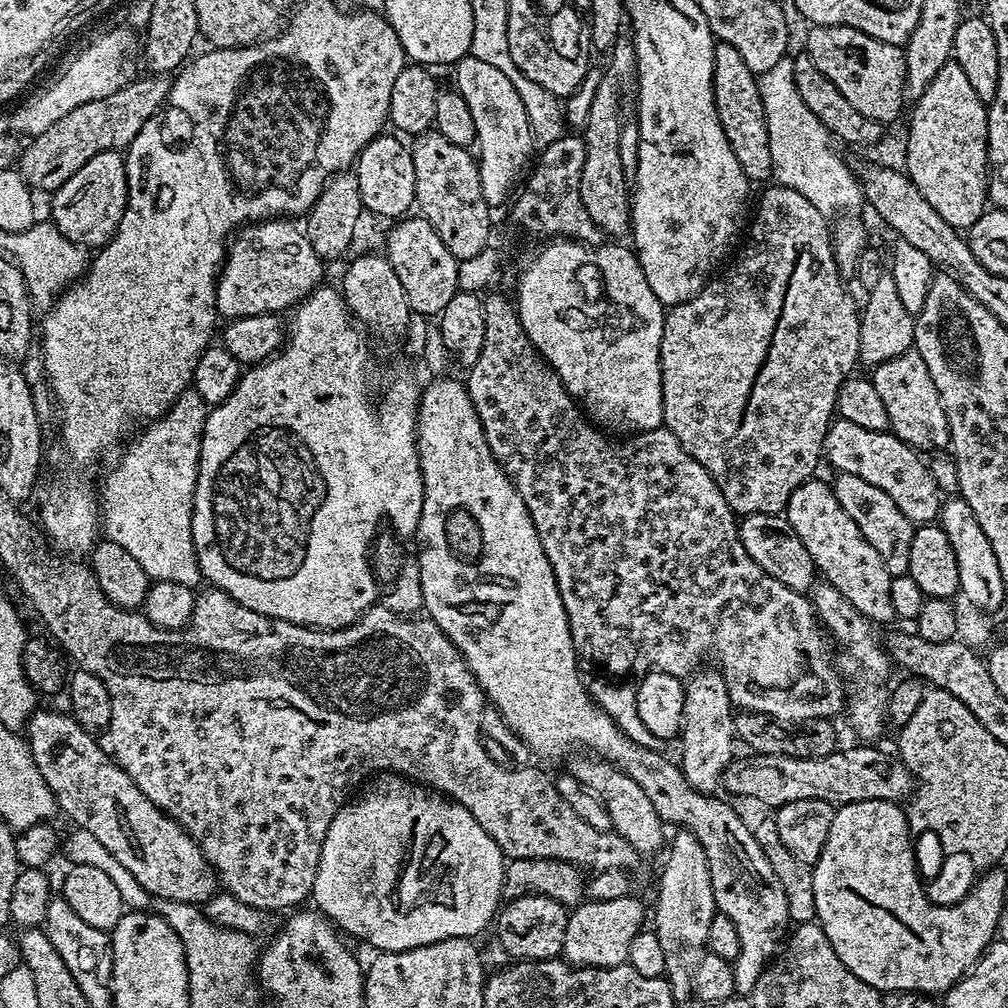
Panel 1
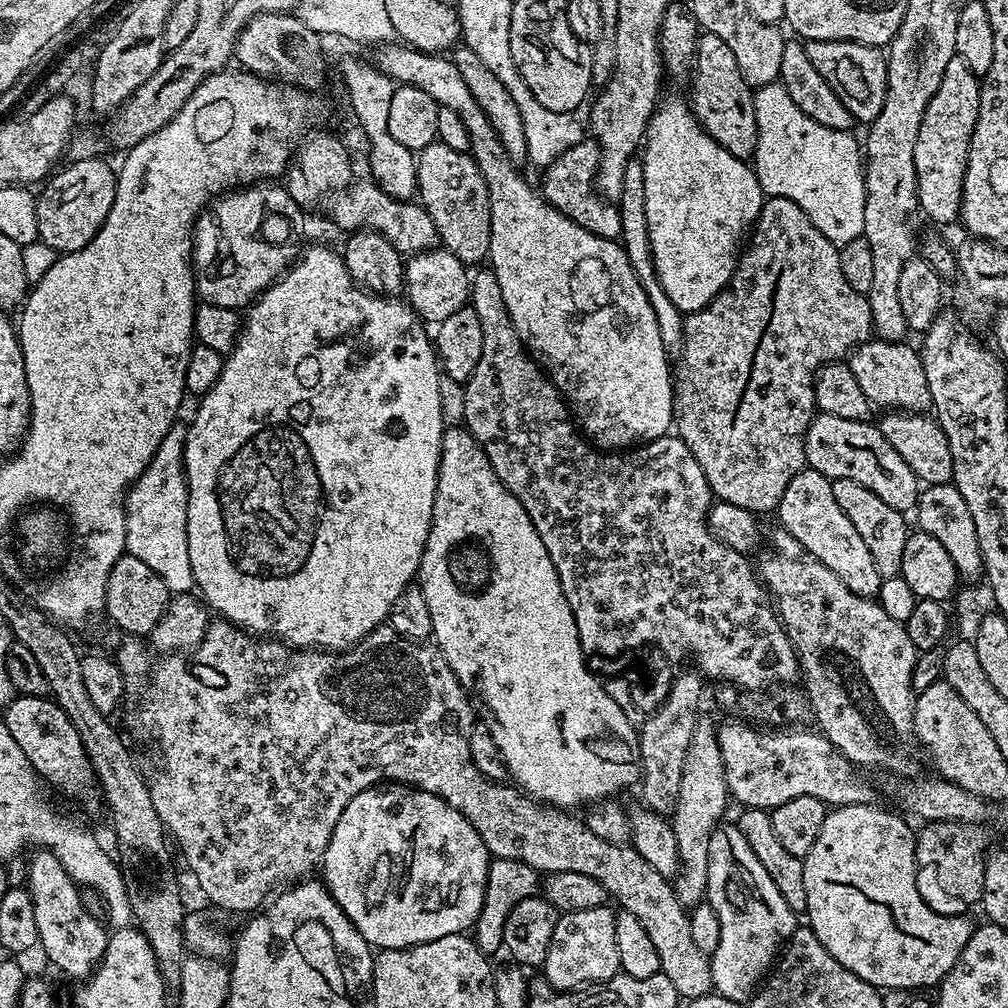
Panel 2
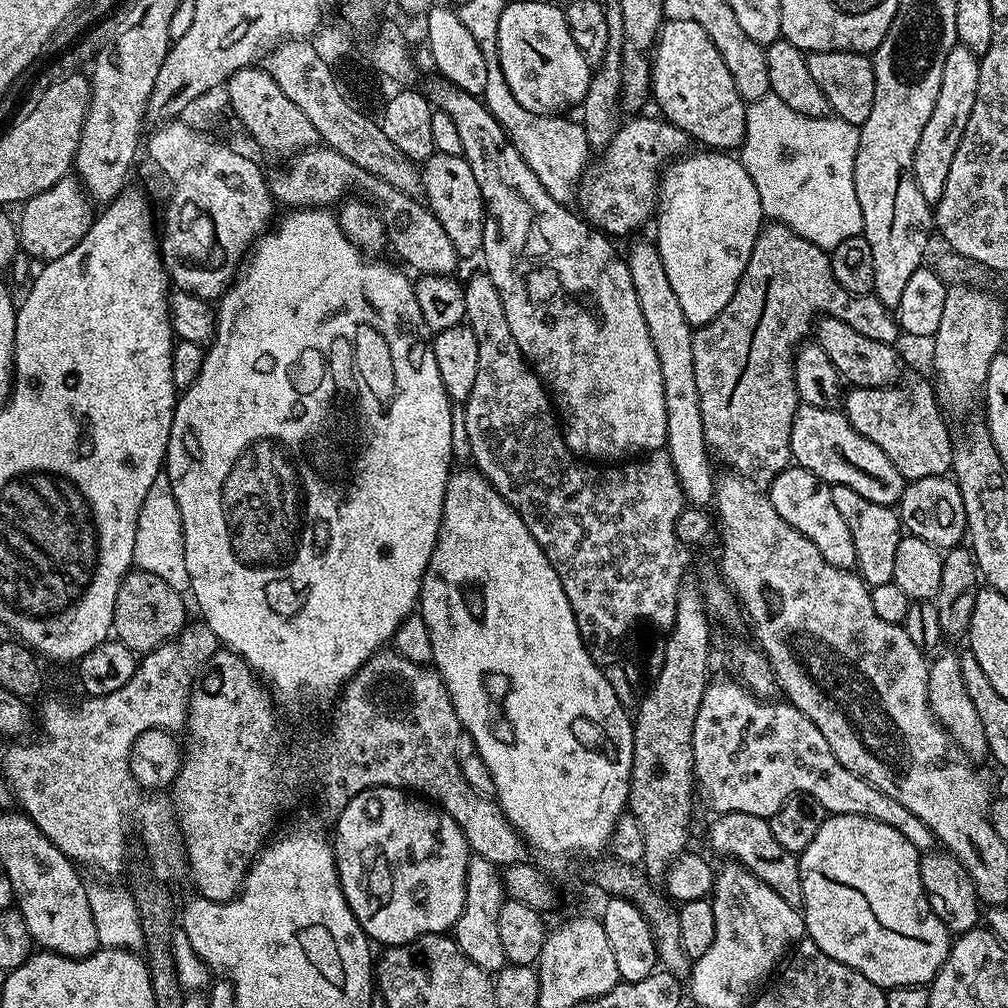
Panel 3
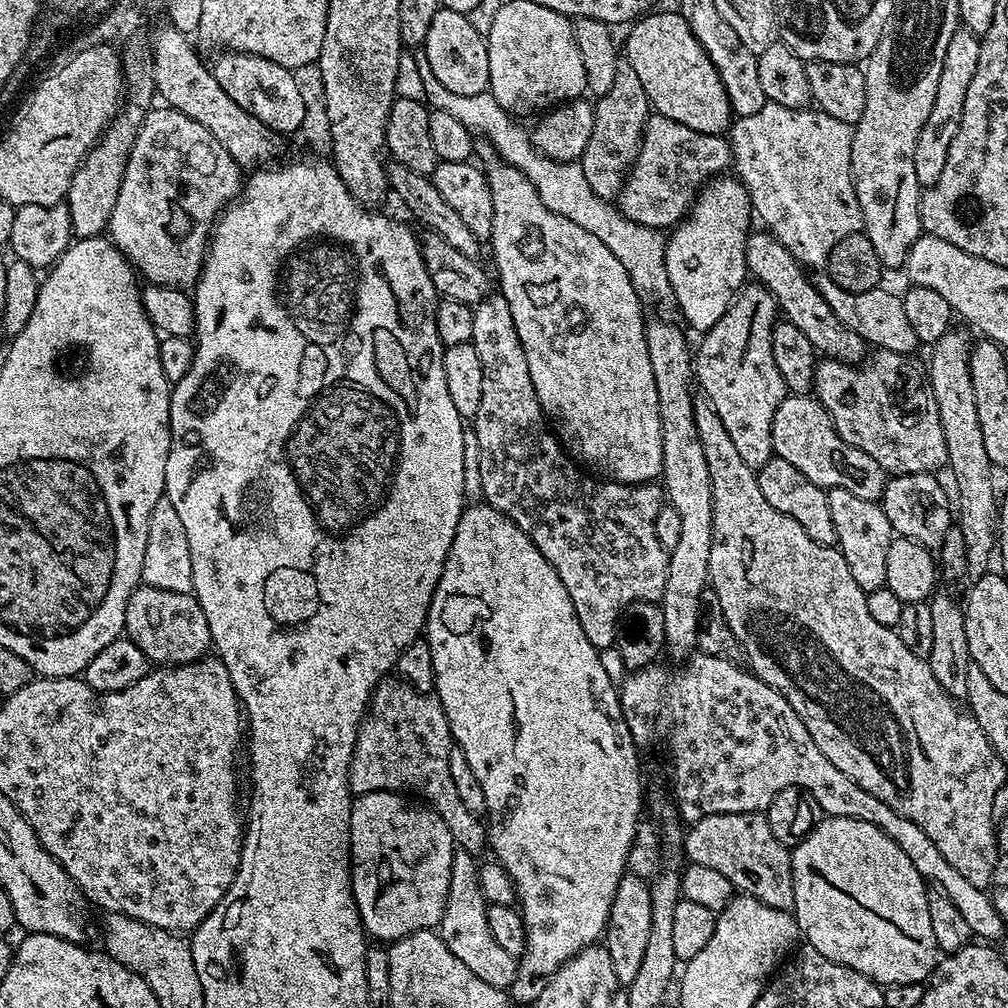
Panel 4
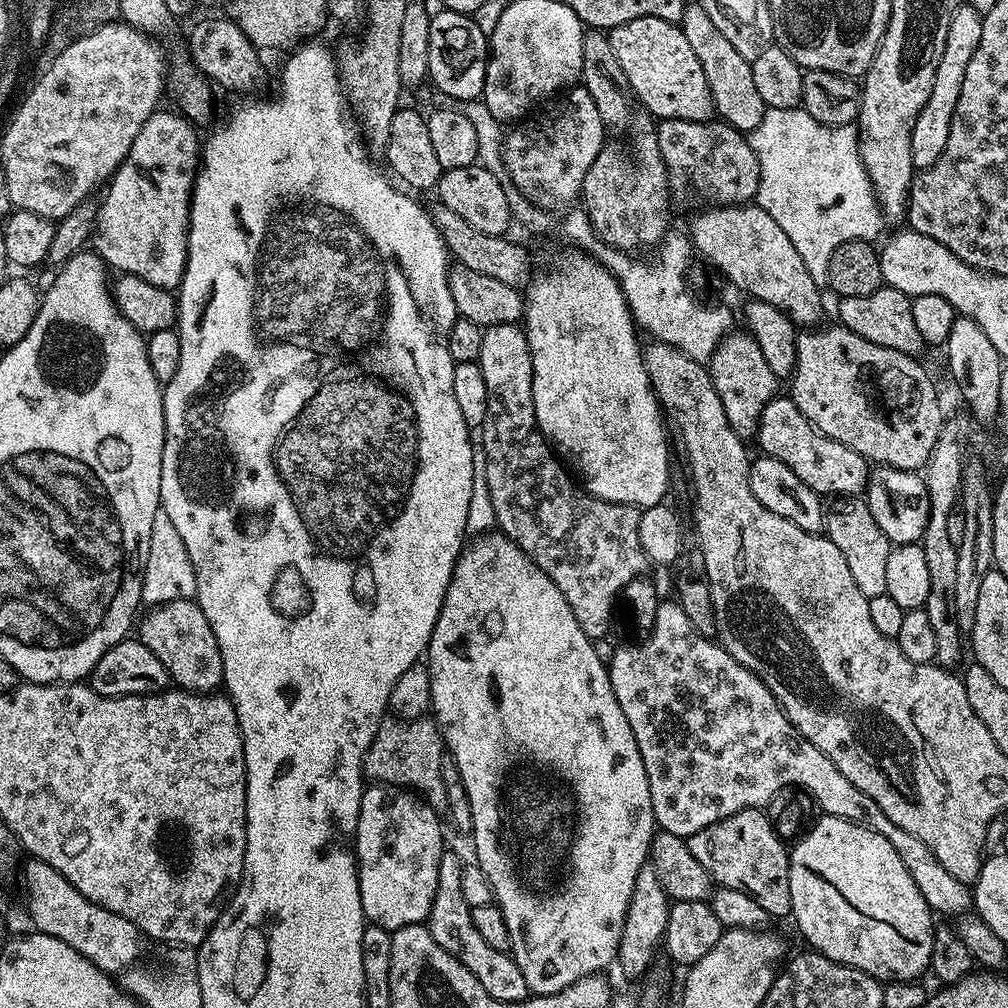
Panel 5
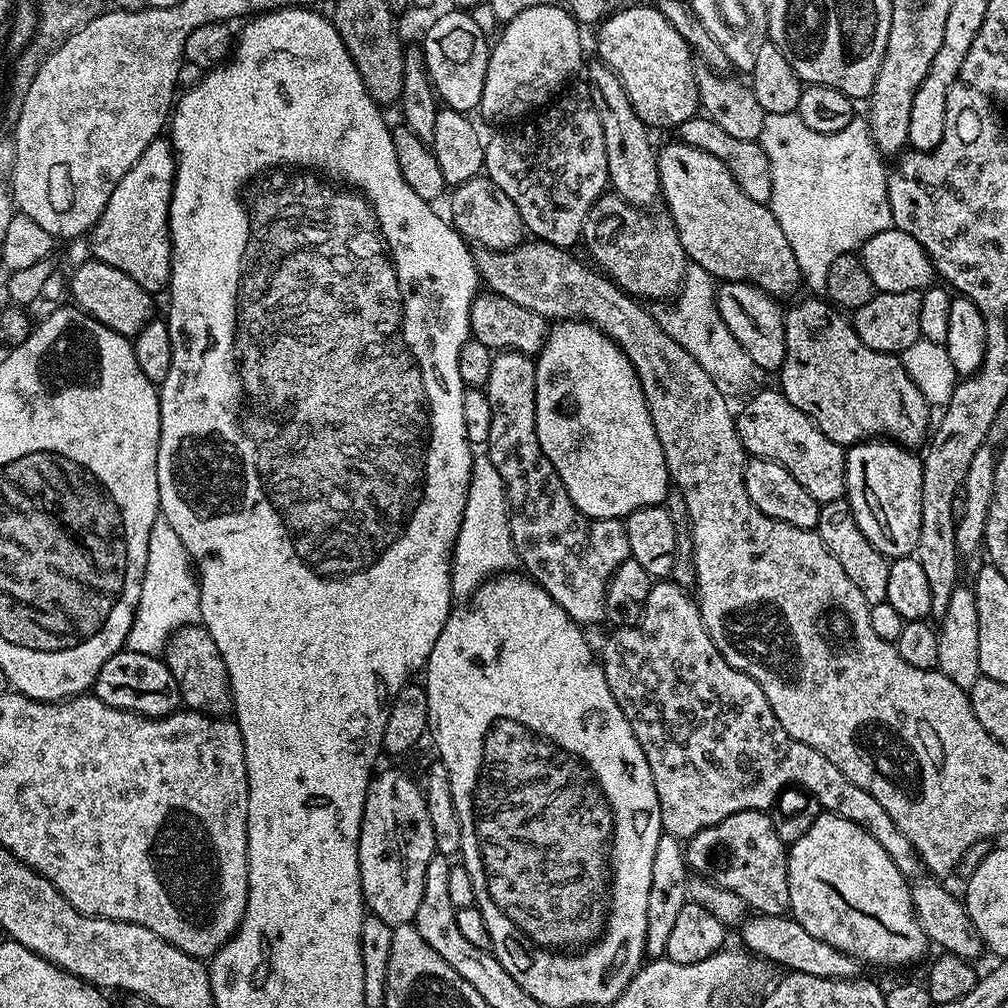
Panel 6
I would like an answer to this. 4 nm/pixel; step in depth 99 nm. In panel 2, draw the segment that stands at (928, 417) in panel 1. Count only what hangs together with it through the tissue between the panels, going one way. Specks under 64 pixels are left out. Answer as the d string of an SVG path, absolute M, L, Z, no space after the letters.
M873 338L852 349L846 362L854 374L854 379L858 381L858 386L862 386L862 394L866 394L868 401L877 409L927 413L932 408L930 382L926 382L926 370L922 366L922 358L919 351L915 347L911 348L908 342Z

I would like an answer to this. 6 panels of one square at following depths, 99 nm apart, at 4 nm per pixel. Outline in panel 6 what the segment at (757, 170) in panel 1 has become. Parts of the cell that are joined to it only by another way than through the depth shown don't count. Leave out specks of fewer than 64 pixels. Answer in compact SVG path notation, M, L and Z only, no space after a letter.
M621 7L599 25L598 31L595 55L618 74L638 118L642 118L649 129L676 130L682 122L697 115L700 99L693 53L682 34L666 22L659 7Z

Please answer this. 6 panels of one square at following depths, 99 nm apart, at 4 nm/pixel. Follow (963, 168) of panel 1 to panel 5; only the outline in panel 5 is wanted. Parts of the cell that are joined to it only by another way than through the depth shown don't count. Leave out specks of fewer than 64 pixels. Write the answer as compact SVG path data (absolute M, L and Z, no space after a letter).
M966 2L961 3L950 18L950 30L946 30L946 46L942 46L942 58L938 61L938 71L934 73L934 90L930 90L930 98L926 98L926 106L922 106L914 122L914 130L910 134L913 169L923 170L934 166L946 150L954 110L962 94L962 78L966 78L966 66L970 66L970 58L974 58L978 42L982 42L983 25L983 15Z

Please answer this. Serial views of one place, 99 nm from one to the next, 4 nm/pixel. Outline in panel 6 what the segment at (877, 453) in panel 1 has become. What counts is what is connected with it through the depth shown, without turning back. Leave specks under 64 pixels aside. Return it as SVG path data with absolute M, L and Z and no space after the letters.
M779 390L749 395L744 409L735 413L738 438L749 457L778 462L820 505L846 496L845 449L836 444L798 406L794 406Z

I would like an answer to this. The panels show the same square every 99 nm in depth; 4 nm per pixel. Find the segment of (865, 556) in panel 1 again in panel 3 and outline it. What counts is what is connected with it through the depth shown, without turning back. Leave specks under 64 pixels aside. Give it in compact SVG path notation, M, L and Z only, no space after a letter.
M789 466L783 468L767 485L766 495L774 510L778 510L778 514L782 514L782 518L786 518L794 530L806 534L806 538L810 538L810 542L822 550L822 558L826 558L830 566L855 569L854 538L850 538L850 526L846 526L846 518L842 518L842 514L838 514L834 507L832 485L810 474L810 470Z

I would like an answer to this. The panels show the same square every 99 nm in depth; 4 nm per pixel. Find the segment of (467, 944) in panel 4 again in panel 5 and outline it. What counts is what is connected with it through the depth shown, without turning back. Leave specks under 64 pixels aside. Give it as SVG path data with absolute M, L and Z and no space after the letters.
M452 850L444 851L440 859L440 881L436 891L436 901L432 904L426 926L434 942L438 942L442 950L458 958L458 962L462 962L462 966L466 966L466 970L470 970L470 974L474 974L474 978L482 982L482 990L486 990L490 998L498 998L498 1002L510 1002L514 1006L519 1000L529 999L528 980L522 978L522 970L518 970L518 966L512 961L508 952L499 952L486 946L482 934L478 934L474 926L472 909L468 907L466 898L462 898L463 869L462 860L459 860Z

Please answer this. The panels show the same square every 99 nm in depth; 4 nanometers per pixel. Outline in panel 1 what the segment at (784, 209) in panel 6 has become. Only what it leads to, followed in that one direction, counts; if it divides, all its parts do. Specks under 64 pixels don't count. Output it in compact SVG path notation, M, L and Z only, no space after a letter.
M794 59L779 60L770 70L759 73L756 78L758 94L762 98L762 110L766 122L766 134L770 146L770 162L772 163L772 176L775 183L782 188L798 190L802 198L807 198L826 217L835 217L835 212L844 212L847 208L856 208L862 204L860 181L857 180L853 169L836 153L837 145L834 137L818 118L814 118L806 102L802 102L802 94L798 94L798 86L794 83Z

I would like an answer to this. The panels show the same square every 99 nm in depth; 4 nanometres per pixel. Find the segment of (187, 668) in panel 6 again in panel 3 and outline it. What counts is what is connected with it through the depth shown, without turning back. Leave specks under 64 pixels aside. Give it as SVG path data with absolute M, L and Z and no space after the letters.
M141 568L129 570L122 578L122 586L118 586L118 598L114 598L112 632L115 639L121 640L131 652L137 654L154 651L167 640L179 636L189 623L184 599L181 593L166 586L158 574L150 574Z

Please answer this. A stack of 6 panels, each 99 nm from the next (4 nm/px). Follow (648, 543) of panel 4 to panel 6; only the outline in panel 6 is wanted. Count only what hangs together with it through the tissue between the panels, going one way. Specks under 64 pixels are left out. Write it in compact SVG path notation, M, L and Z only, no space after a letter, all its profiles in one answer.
M511 350L497 351L492 358L486 391L490 402L490 438L486 455L494 462L498 474L502 474L517 561L522 568L524 564L523 571L543 586L546 594L550 594L550 598L554 598L566 614L570 614L572 621L581 626L599 625L606 616L606 586L614 570L630 558L630 542L626 538L624 520L592 520L582 515L574 502L570 502L570 494L566 494L566 486L562 486L562 478L558 478L550 458L542 454L536 433L536 361L531 355Z

